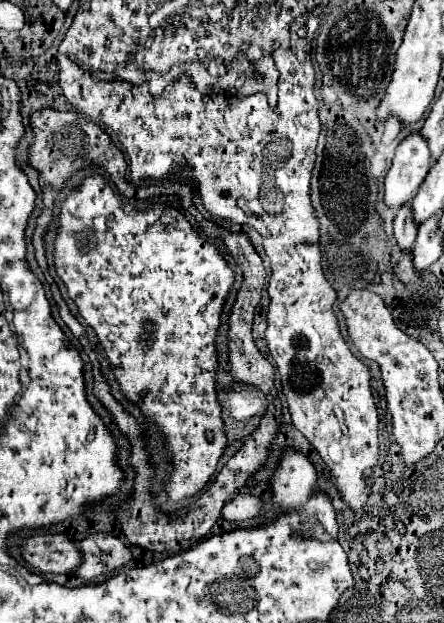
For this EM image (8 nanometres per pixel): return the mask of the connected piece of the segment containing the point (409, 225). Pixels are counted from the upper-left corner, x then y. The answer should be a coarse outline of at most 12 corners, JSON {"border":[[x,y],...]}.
{"border":[[408,205],[396,211],[394,237],[400,251],[410,251],[416,225]]}

